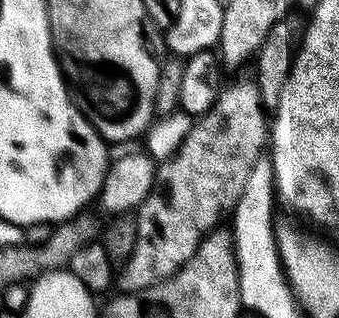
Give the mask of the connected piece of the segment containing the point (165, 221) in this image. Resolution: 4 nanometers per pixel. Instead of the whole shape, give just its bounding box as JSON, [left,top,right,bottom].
[118,80,269,292]

